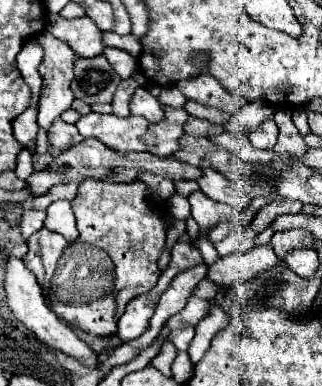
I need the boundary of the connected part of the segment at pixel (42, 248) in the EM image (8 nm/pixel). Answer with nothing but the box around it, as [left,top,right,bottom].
[22,180,166,336]

